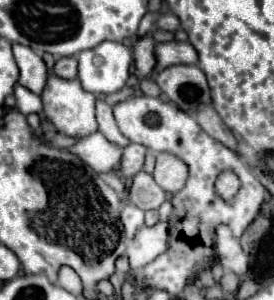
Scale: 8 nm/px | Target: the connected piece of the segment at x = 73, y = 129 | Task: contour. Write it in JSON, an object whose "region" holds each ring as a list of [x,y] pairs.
{"region":[[[49,75],[41,99],[45,117],[59,133],[83,139],[97,131],[95,95],[85,91],[79,79],[67,81]]]}

